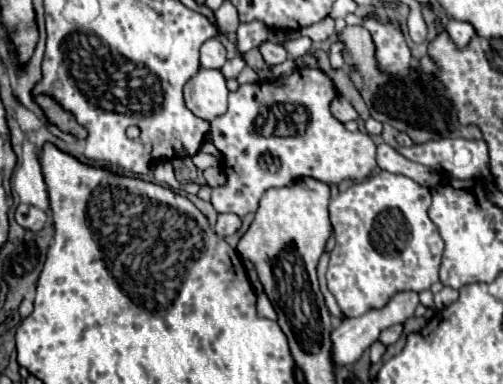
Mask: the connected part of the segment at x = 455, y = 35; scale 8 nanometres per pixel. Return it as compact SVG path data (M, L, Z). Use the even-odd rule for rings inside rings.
M448 19L446 31L458 47L466 47L468 41L472 39L472 35L474 35L474 27L470 23L460 23L458 19Z

